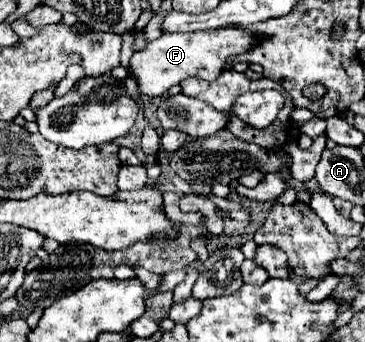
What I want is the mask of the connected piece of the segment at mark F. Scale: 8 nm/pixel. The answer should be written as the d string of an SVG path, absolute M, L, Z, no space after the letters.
M235 24L191 34L163 34L131 56L131 74L139 80L141 94L161 96L171 86L191 76L209 82L215 80L227 68L227 60L231 56L249 52L251 48L255 48L255 44L259 44L259 34L253 34L251 30Z

